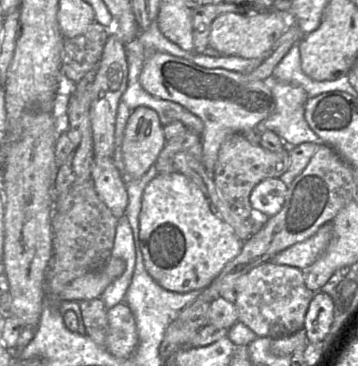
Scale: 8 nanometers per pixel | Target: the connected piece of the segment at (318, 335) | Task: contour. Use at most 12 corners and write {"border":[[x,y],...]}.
{"border":[[314,294],[304,323],[308,343],[323,342],[334,320],[332,296]]}

